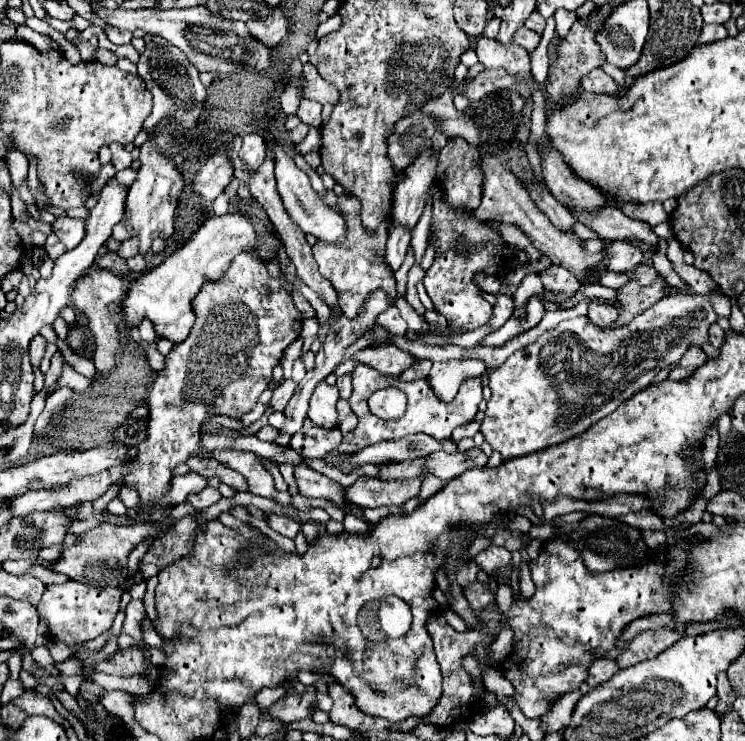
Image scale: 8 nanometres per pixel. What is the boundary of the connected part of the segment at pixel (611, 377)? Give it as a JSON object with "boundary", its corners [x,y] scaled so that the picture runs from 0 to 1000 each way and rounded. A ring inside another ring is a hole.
{"boundary":[[[932,397],[894,399],[864,424],[854,426],[846,437],[827,445],[803,443],[789,432],[789,426],[757,432],[746,443],[730,448],[717,464],[690,475],[671,497],[660,502],[655,518],[660,537],[655,540],[644,583],[660,607],[671,610],[674,621],[717,613],[736,602],[746,602],[770,588],[779,588],[805,564],[824,556],[835,543],[864,526],[889,497],[910,489],[926,467],[950,464],[950,443],[961,429],[964,426],[953,413],[953,397]],[[752,534],[765,534],[765,545],[752,543]]]}

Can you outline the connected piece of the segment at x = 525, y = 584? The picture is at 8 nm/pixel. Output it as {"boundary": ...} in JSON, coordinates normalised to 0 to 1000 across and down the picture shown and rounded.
{"boundary":[[[705,758],[701,760],[698,767],[698,798],[705,807],[711,807],[718,799],[710,764]]]}

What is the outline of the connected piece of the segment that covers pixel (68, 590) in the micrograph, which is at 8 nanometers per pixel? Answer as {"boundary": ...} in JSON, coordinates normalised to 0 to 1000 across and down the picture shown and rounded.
{"boundary":[[[91,783],[89,788],[70,788],[62,794],[51,826],[64,839],[64,850],[72,864],[89,869],[110,869],[118,866],[150,845],[150,837],[158,826],[161,815],[161,794],[123,794],[118,788],[107,788]]]}

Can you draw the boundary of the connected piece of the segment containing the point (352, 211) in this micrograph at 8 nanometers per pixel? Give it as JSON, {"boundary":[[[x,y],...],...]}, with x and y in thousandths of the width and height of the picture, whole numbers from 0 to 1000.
{"boundary":[[[459,262],[454,267],[451,283],[456,286],[456,291],[462,291],[462,300],[467,302],[467,324],[462,324],[462,329],[435,329],[432,324],[427,324],[419,332],[419,343],[430,359],[430,370],[438,378],[443,378],[446,386],[451,389],[456,418],[462,421],[462,426],[478,429],[481,416],[489,408],[489,402],[507,389],[513,389],[521,397],[523,408],[529,410],[532,381],[529,381],[526,364],[515,354],[515,337],[518,337],[523,300],[515,300],[515,302],[510,302],[510,308],[494,313],[483,297],[483,270],[478,270],[478,265],[467,265],[467,262]]]}

